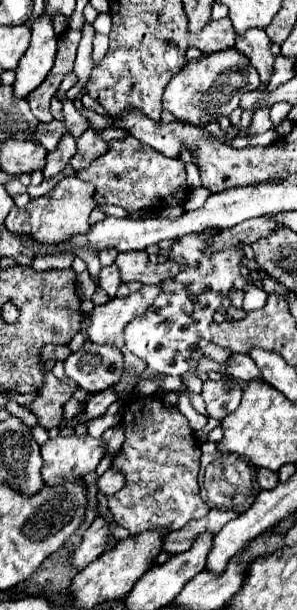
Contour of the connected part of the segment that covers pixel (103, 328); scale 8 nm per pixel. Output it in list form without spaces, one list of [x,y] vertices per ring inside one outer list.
[[[144,285],[140,291],[130,293],[126,299],[114,297],[106,305],[96,305],[90,313],[90,329],[88,339],[92,343],[106,343],[118,349],[124,347],[124,327],[134,319],[144,315],[144,311],[154,303],[156,295],[162,291],[160,285]]]

